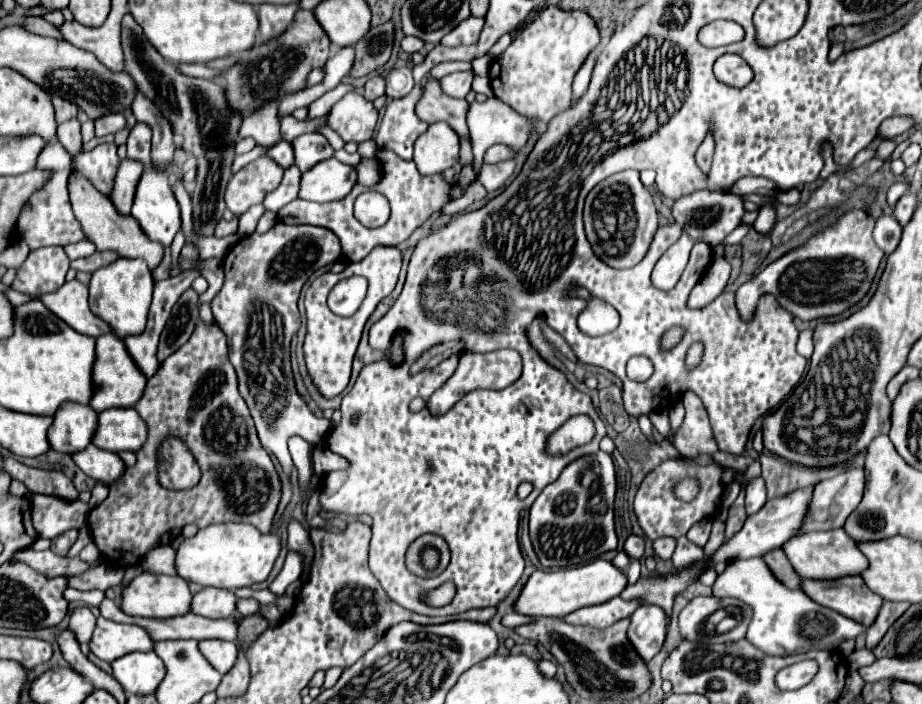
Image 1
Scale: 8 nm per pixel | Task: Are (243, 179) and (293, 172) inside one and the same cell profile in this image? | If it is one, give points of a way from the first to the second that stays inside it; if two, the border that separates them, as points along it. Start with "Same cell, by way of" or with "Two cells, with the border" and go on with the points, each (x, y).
Two cells, with the border (263, 203), (264, 198), (266, 198), (266, 196), (270, 192), (273, 192), (276, 188), (278, 188), (280, 182), (282, 182), (285, 169)

